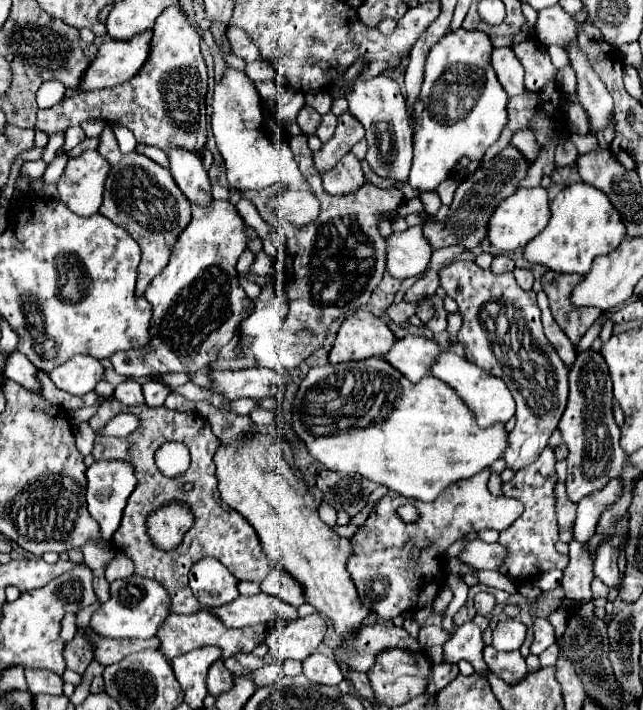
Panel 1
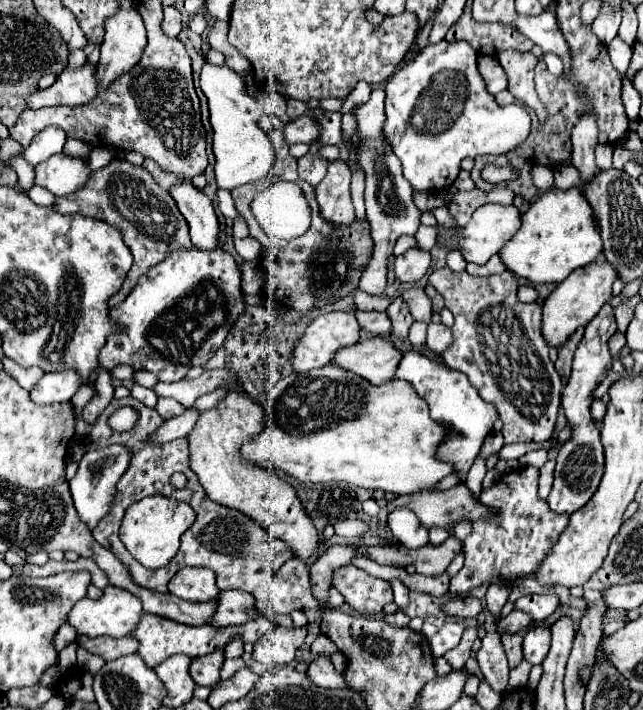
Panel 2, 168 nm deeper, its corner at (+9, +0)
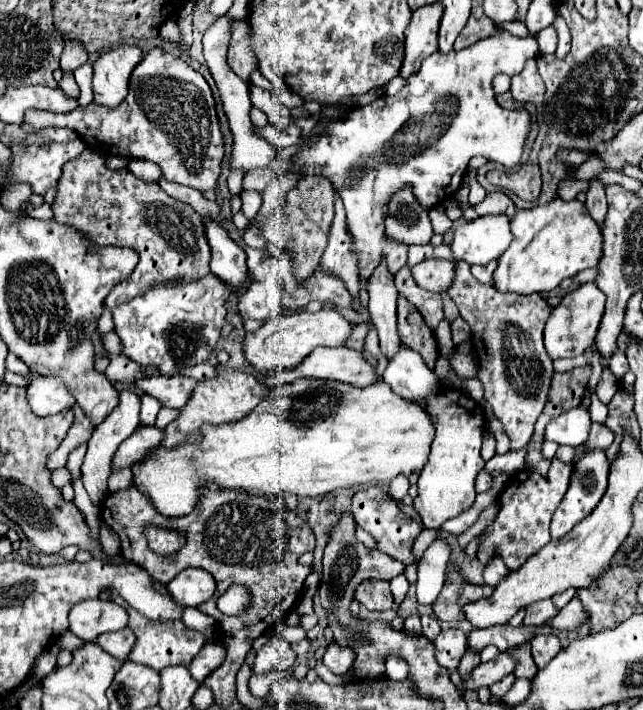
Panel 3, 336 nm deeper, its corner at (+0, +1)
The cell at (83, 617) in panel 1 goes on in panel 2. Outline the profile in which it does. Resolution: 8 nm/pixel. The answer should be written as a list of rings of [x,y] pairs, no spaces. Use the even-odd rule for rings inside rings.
[[[66,621],[60,625],[56,637],[54,637],[54,643],[56,643],[56,649],[64,649],[66,645],[70,645],[72,641],[76,639],[76,631],[72,631],[72,625],[68,625]]]

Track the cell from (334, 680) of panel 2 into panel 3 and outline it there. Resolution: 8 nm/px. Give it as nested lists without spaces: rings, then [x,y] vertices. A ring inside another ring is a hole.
[[[337,642],[329,644],[323,656],[323,664],[333,672],[333,674],[345,674],[355,662],[353,648],[349,646],[339,646]]]

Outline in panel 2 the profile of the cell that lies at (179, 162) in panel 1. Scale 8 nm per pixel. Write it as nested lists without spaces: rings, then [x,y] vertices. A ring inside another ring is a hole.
[[[178,179],[178,183],[170,187],[170,195],[190,225],[192,243],[200,249],[216,247],[218,245],[218,219],[216,219],[212,201],[206,197],[206,193],[194,187],[190,181]]]

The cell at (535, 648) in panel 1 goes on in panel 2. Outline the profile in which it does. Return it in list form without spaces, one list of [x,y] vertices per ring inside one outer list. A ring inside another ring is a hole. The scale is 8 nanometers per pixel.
[[[530,625],[524,633],[524,659],[532,665],[542,663],[550,649],[550,629],[546,625]]]

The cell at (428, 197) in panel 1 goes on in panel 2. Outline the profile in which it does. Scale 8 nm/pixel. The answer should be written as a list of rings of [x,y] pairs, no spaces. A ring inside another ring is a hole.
[[[446,206],[436,208],[432,212],[439,226],[456,227],[456,221],[454,221],[453,217],[450,215],[448,208]]]

